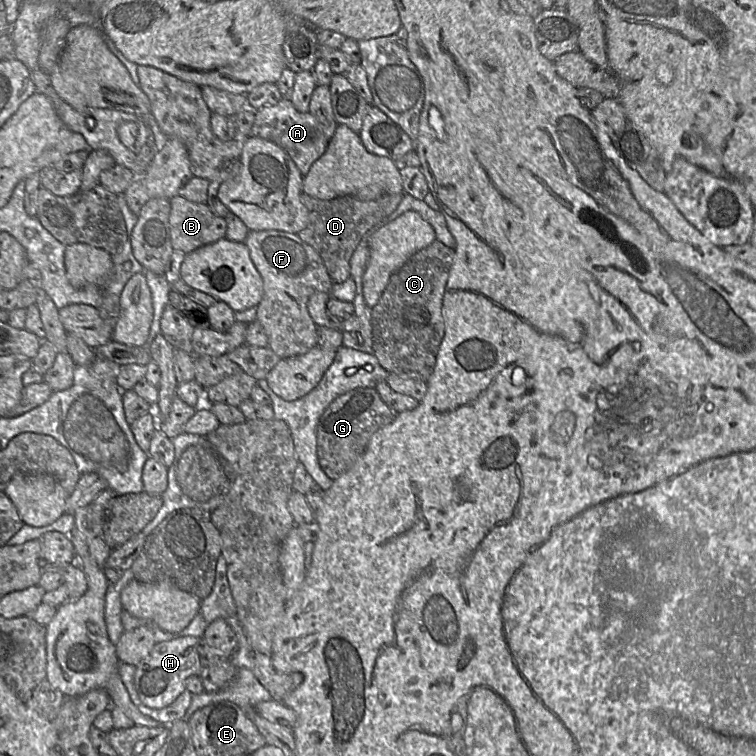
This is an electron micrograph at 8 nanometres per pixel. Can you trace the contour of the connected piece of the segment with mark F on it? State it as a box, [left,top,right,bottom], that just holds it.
[244,231,333,359]

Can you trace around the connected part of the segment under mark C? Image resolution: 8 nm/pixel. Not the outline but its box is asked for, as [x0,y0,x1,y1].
[371,239,454,381]

